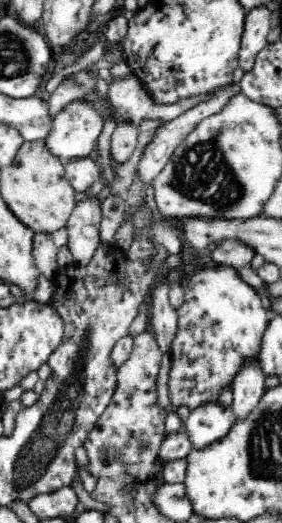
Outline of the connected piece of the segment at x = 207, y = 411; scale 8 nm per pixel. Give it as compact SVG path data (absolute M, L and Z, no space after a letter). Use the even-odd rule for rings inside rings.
M208 400L199 403L189 411L184 427L194 448L205 448L228 433L236 421L233 404Z

